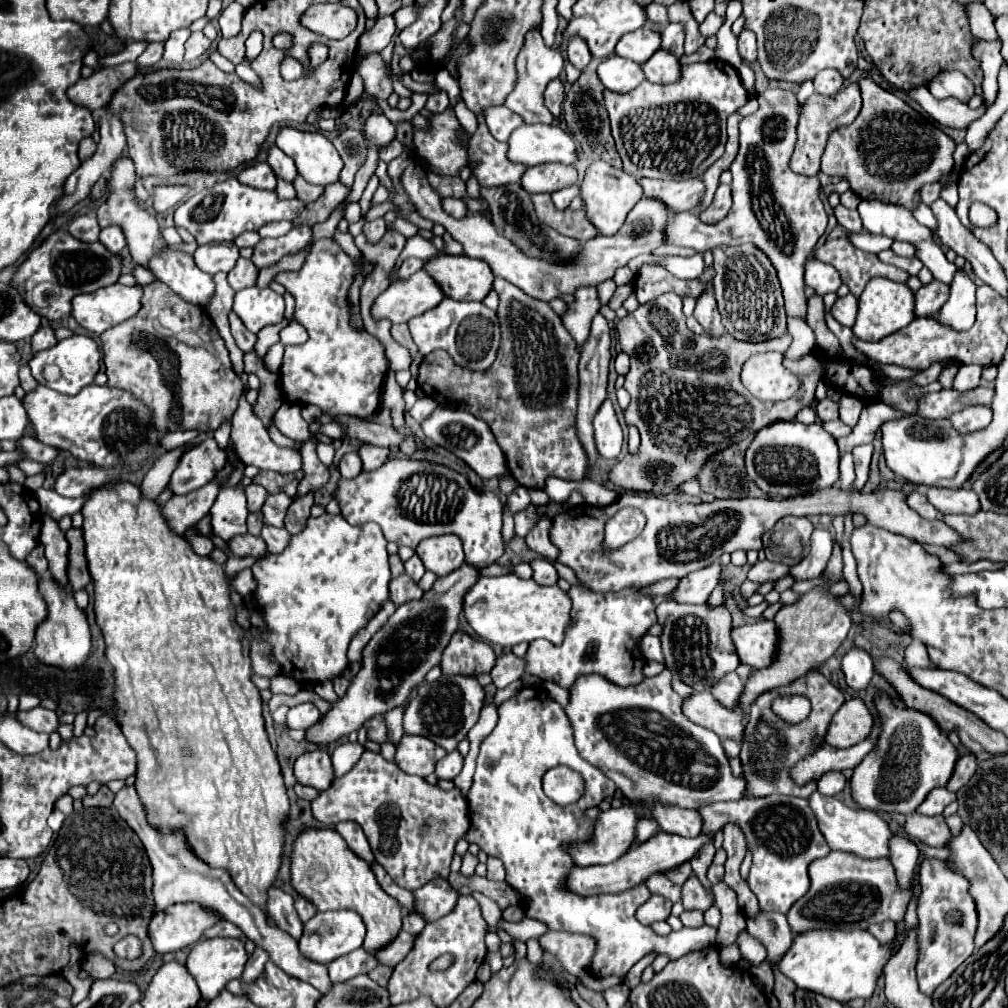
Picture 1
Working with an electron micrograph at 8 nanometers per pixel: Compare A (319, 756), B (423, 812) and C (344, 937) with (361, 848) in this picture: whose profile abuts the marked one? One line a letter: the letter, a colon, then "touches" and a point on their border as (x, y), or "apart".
A: apart
B: touches (363, 832)
C: apart

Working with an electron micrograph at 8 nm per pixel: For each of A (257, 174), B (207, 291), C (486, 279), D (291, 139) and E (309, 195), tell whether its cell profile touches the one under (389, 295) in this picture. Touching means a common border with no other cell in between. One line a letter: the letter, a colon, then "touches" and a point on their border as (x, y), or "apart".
A: apart
B: apart
C: touches (434, 281)
D: apart
E: apart

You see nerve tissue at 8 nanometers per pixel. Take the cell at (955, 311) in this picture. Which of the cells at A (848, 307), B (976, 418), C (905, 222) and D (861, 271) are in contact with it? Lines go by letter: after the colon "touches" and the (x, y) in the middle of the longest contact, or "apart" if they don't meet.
A: apart
B: apart
C: touches (954, 276)
D: apart

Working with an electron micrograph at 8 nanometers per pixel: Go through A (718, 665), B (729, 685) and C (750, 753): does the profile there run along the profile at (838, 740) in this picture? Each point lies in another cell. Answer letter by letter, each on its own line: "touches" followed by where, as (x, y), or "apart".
A: apart
B: apart
C: touches (831, 719)

